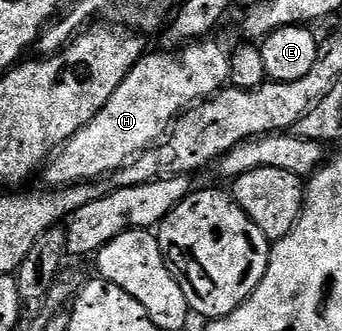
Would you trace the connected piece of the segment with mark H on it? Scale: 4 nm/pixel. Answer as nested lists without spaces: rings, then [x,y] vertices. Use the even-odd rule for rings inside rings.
[[[212,39],[190,43],[175,55],[145,54],[134,70],[126,74],[122,86],[114,90],[110,102],[106,102],[95,118],[78,130],[78,134],[71,136],[64,147],[51,157],[50,163],[43,169],[49,185],[67,186],[109,177],[123,164],[157,143],[181,112],[216,95],[225,87],[229,83],[232,56],[218,41]]]

